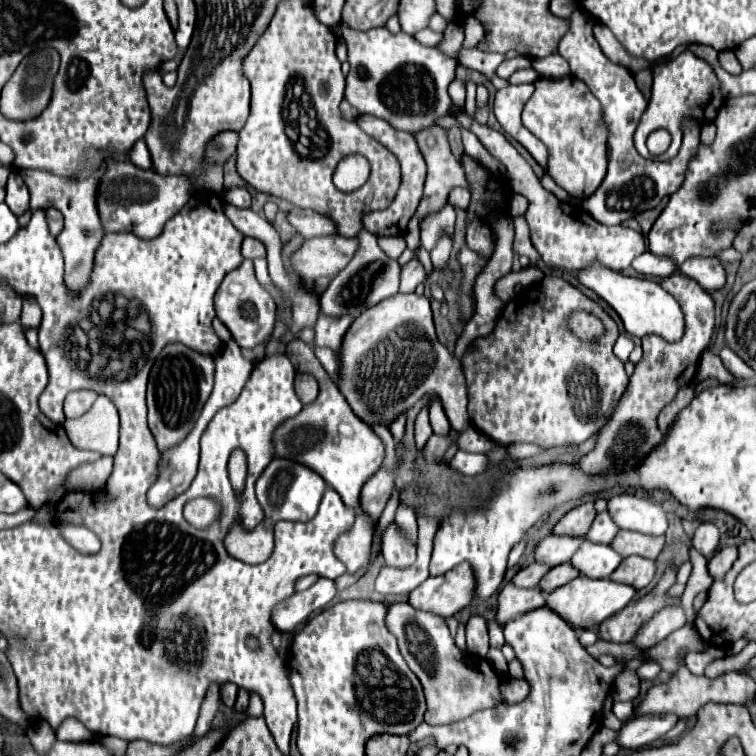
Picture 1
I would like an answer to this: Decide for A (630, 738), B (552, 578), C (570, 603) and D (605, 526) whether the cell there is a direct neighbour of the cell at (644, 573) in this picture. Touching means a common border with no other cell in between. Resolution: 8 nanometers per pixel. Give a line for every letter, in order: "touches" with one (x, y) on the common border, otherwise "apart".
A: apart
B: apart
C: touches (623, 582)
D: apart

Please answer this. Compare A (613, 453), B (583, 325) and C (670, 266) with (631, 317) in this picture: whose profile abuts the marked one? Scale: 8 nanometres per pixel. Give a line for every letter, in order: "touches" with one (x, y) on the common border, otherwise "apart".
A: touches (681, 312)
B: apart
C: touches (642, 276)

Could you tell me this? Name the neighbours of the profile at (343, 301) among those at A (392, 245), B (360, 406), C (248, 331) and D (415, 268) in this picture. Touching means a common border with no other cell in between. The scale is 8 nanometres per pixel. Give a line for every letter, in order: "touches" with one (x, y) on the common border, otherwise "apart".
A: touches (383, 250)
B: touches (377, 303)
C: apart
D: touches (400, 278)

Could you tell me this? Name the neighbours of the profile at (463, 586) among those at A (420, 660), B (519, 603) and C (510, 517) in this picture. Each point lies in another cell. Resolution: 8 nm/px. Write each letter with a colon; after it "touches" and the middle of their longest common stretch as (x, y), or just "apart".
A: touches (424, 610)
B: apart
C: touches (473, 574)

